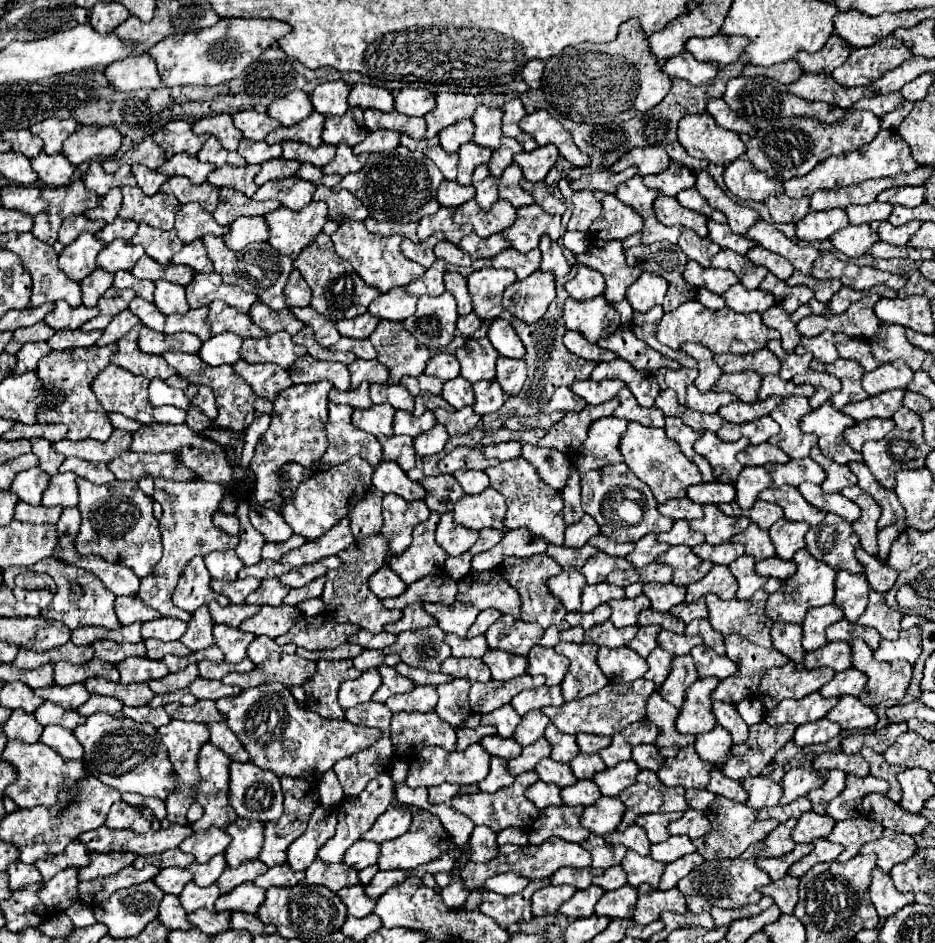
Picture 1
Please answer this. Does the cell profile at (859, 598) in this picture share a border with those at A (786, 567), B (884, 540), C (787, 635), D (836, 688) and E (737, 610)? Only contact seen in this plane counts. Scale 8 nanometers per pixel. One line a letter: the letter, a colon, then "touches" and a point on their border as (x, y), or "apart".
A: apart
B: apart
C: apart
D: apart
E: apart

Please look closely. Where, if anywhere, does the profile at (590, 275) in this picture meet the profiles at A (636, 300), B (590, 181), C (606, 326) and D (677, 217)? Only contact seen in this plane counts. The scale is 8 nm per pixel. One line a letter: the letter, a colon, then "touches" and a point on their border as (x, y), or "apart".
A: apart
B: apart
C: touches (584, 300)
D: apart

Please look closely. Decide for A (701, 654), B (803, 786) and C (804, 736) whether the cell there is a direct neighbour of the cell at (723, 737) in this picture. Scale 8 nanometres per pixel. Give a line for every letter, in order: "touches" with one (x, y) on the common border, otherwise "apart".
A: apart
B: apart
C: apart

